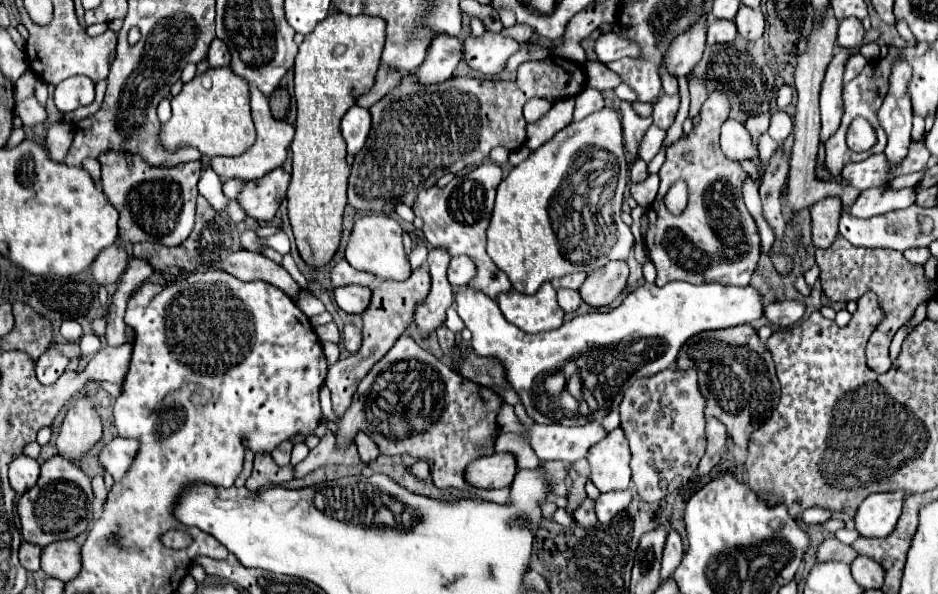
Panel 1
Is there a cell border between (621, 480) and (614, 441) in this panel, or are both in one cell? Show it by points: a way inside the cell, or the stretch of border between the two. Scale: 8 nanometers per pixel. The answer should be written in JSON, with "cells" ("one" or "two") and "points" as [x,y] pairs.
{"cells":"one","points":[[614,461]]}

